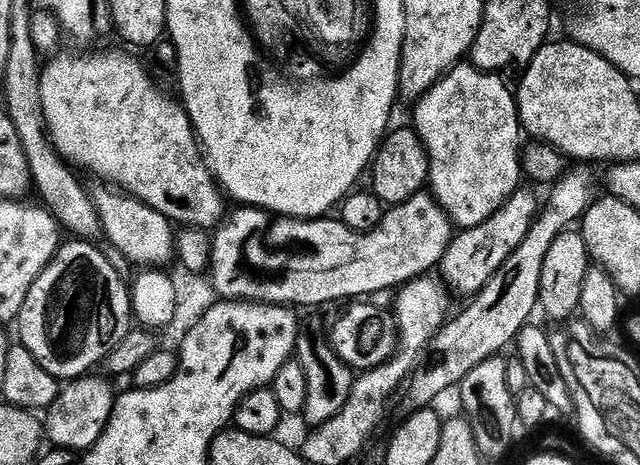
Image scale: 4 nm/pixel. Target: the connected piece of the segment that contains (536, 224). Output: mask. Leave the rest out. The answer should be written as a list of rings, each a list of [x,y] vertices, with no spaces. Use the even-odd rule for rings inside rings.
[[[577,164],[566,169],[548,192],[549,203],[533,221],[523,244],[507,256],[507,260],[495,272],[493,279],[472,295],[469,307],[458,318],[446,321],[444,329],[437,334],[431,347],[433,359],[425,368],[416,369],[410,377],[409,396],[412,405],[427,408],[451,386],[456,387],[481,362],[498,355],[505,345],[512,343],[523,327],[530,325],[533,309],[538,309],[541,293],[539,276],[543,276],[543,260],[547,260],[547,248],[555,244],[555,236],[570,229],[578,220],[585,217],[585,211],[593,205],[598,197],[597,170],[593,164]],[[423,368],[423,369],[422,369]]]

